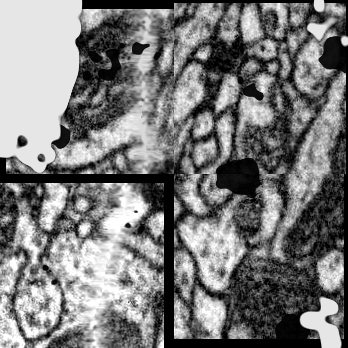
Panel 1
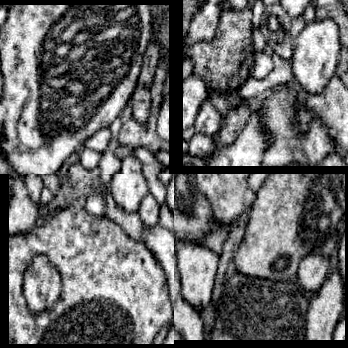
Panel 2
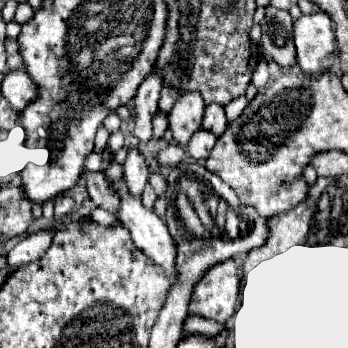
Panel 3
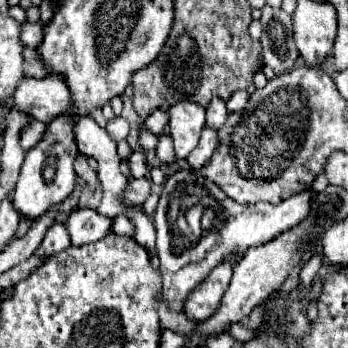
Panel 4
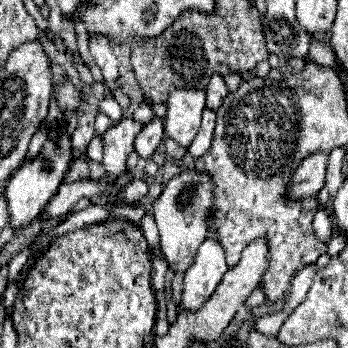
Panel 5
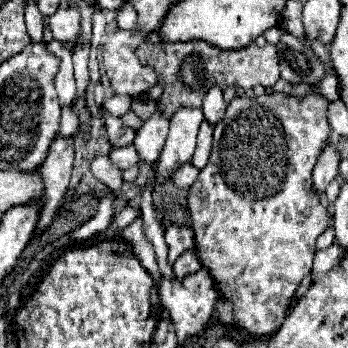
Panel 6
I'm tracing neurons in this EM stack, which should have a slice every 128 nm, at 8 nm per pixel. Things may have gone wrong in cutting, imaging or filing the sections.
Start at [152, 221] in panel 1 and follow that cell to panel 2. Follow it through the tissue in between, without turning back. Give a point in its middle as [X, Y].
[149, 209]

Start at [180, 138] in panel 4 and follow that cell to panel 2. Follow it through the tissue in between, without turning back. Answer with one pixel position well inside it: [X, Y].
[189, 97]

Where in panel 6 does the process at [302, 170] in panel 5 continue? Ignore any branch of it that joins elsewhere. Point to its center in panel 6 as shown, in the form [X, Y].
[327, 169]

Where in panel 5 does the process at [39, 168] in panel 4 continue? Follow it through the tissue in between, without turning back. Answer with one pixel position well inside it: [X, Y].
[36, 182]

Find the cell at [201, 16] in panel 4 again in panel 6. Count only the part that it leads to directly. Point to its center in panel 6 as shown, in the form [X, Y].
[187, 71]

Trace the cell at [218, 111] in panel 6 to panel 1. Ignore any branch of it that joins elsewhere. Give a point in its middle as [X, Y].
[205, 121]

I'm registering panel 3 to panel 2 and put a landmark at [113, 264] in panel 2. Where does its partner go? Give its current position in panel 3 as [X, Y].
[121, 267]

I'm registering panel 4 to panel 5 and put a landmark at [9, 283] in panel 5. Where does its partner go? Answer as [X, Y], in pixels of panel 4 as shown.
[6, 298]

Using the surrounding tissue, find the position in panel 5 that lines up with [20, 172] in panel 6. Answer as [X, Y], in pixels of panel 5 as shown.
[21, 157]

